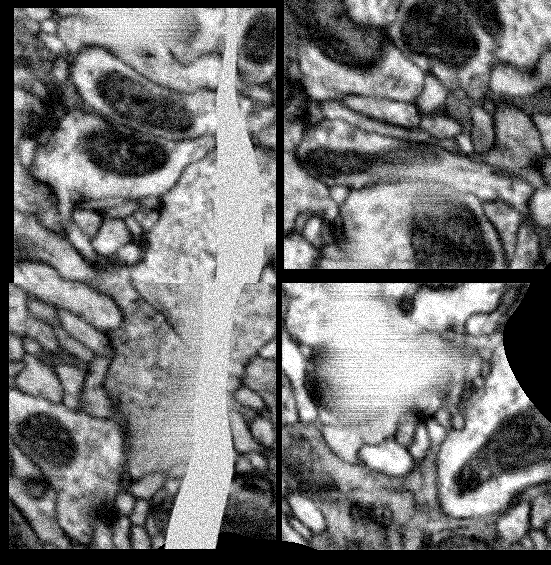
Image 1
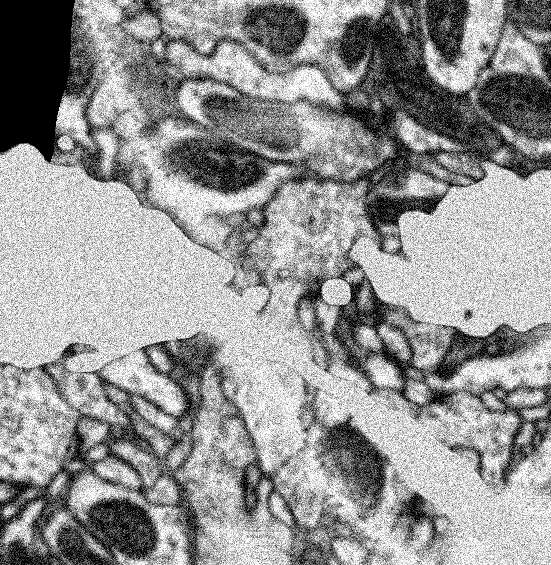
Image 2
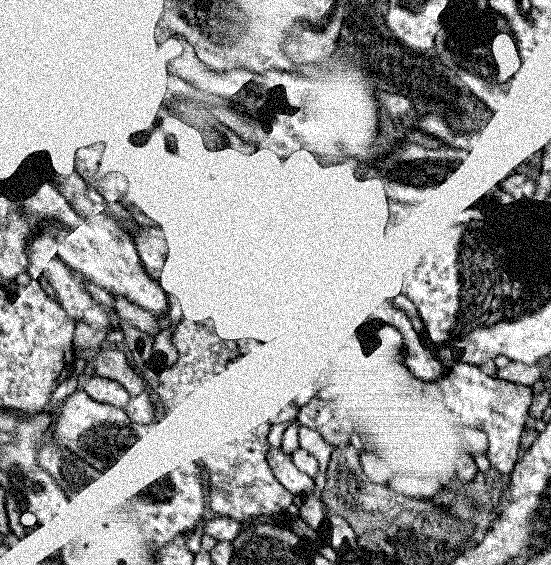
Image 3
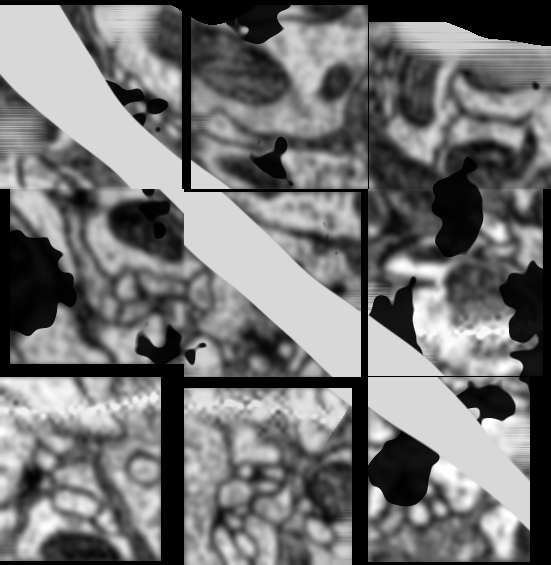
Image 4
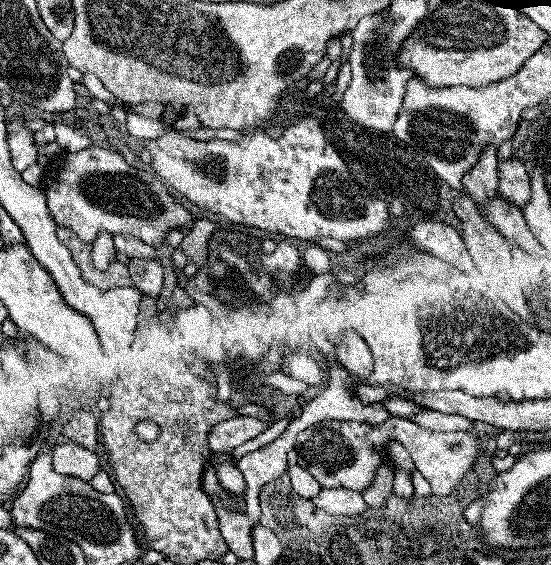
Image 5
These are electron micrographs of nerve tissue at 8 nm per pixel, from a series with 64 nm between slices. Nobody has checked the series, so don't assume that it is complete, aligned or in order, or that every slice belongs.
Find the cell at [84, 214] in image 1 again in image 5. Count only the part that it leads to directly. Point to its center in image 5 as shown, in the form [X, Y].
[104, 251]

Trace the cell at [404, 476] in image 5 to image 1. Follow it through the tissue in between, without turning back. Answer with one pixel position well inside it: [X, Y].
[420, 444]

